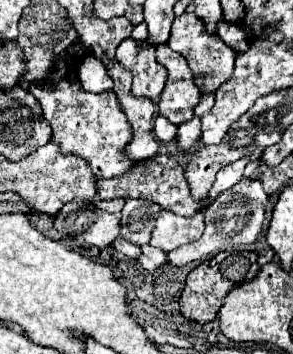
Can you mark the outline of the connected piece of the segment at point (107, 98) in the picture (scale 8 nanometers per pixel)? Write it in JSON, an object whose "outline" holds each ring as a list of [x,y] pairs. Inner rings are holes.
{"outline":[[[76,40],[64,54],[58,56],[50,80],[52,88],[40,88],[38,84],[32,84],[30,90],[40,100],[44,118],[52,126],[52,142],[56,142],[64,154],[76,154],[86,158],[96,178],[114,178],[134,166],[134,162],[130,162],[124,152],[132,138],[132,128],[126,114],[122,114],[122,106],[118,106],[114,92],[90,94],[78,82],[76,66],[78,54],[82,56],[82,48],[82,42]]]}

